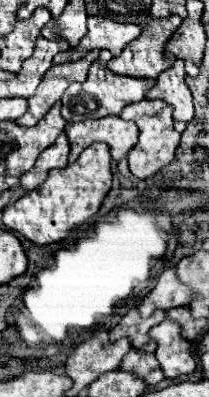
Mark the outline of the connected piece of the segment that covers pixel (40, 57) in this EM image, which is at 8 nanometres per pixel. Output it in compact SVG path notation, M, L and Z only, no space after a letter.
M43 36L37 38L37 46L31 58L25 60L19 72L19 78L25 84L25 98L33 96L43 74L53 66L53 56L61 50L69 50L71 46L65 40L45 40Z

